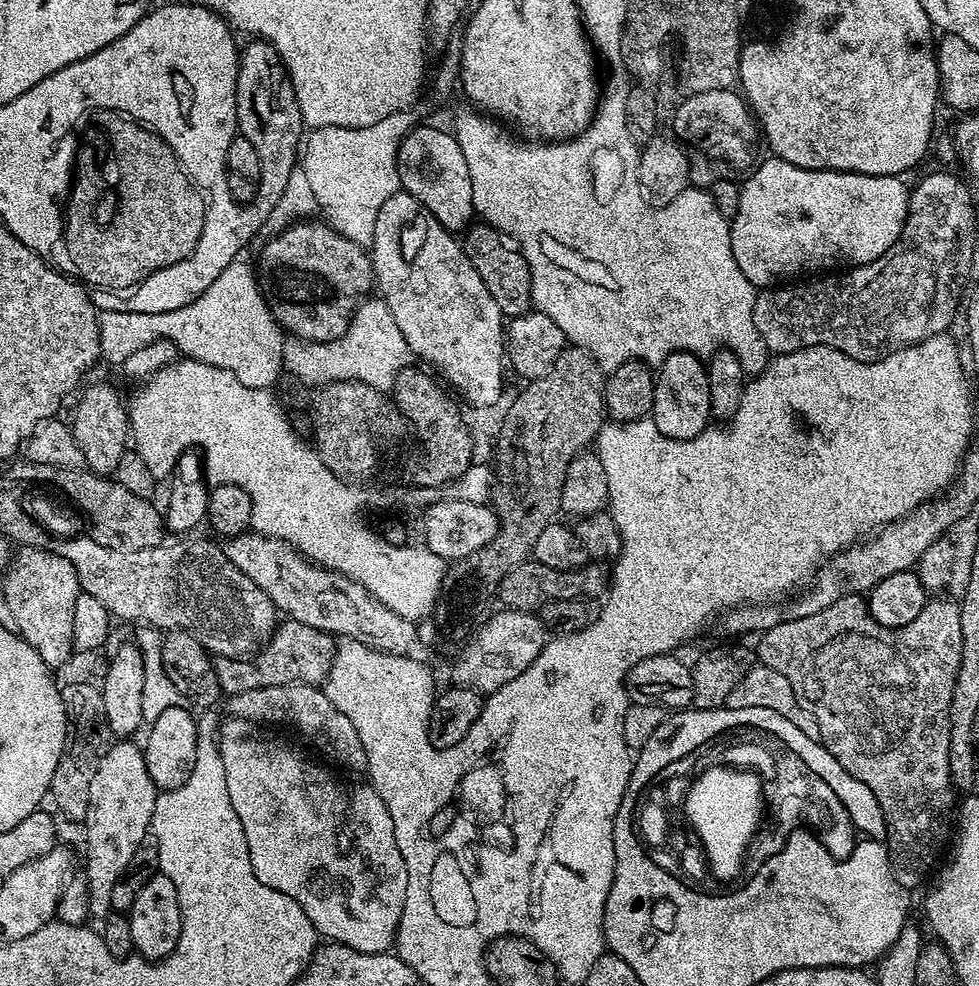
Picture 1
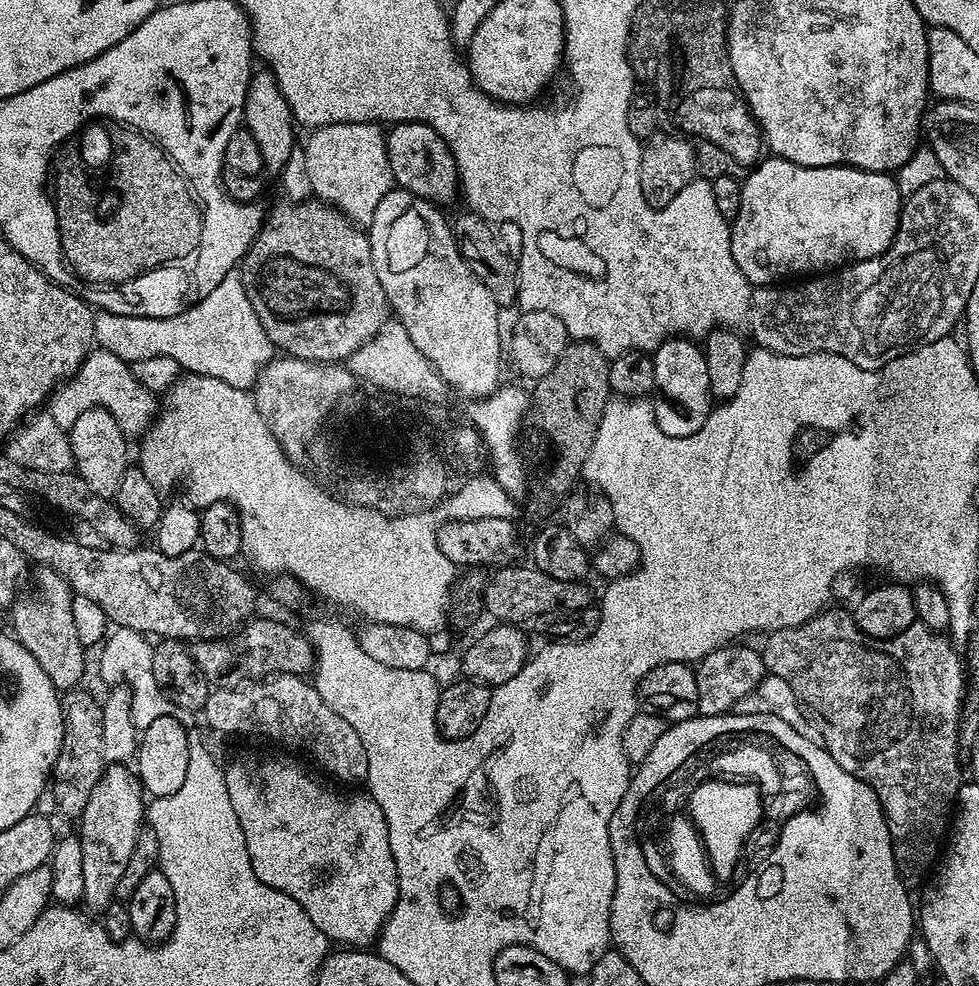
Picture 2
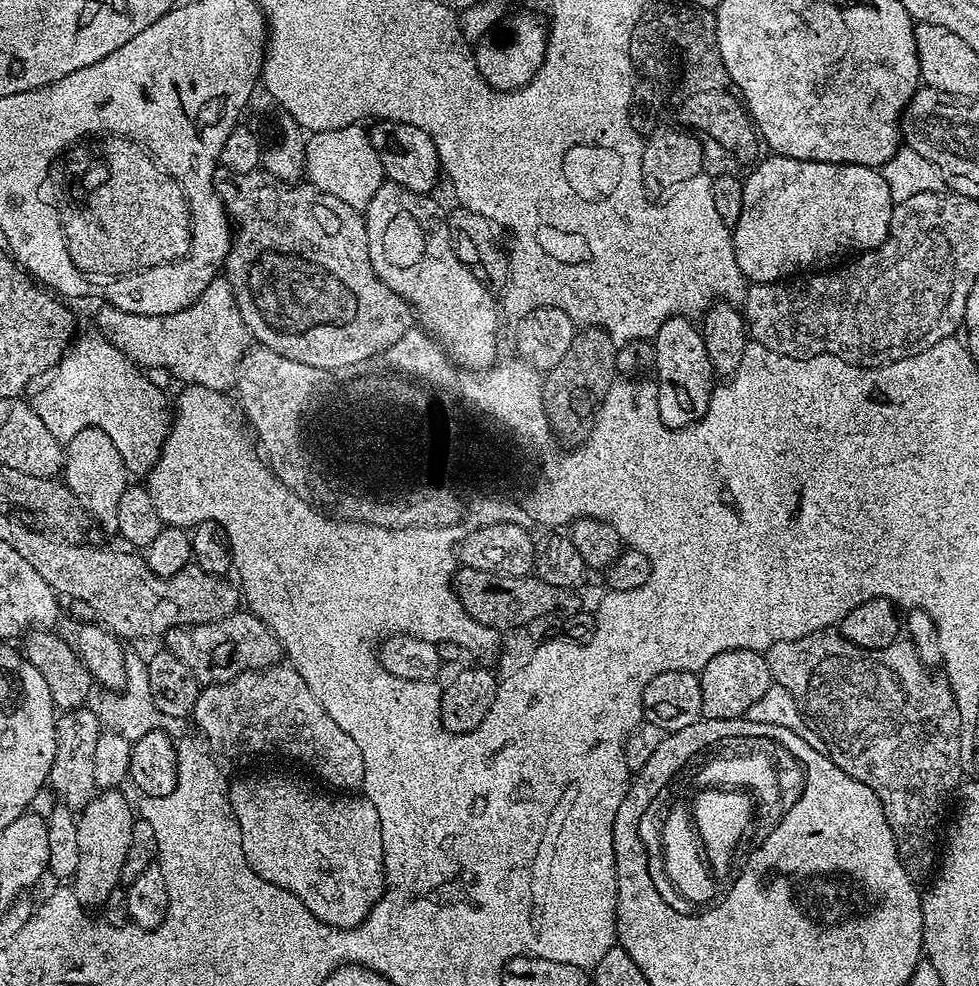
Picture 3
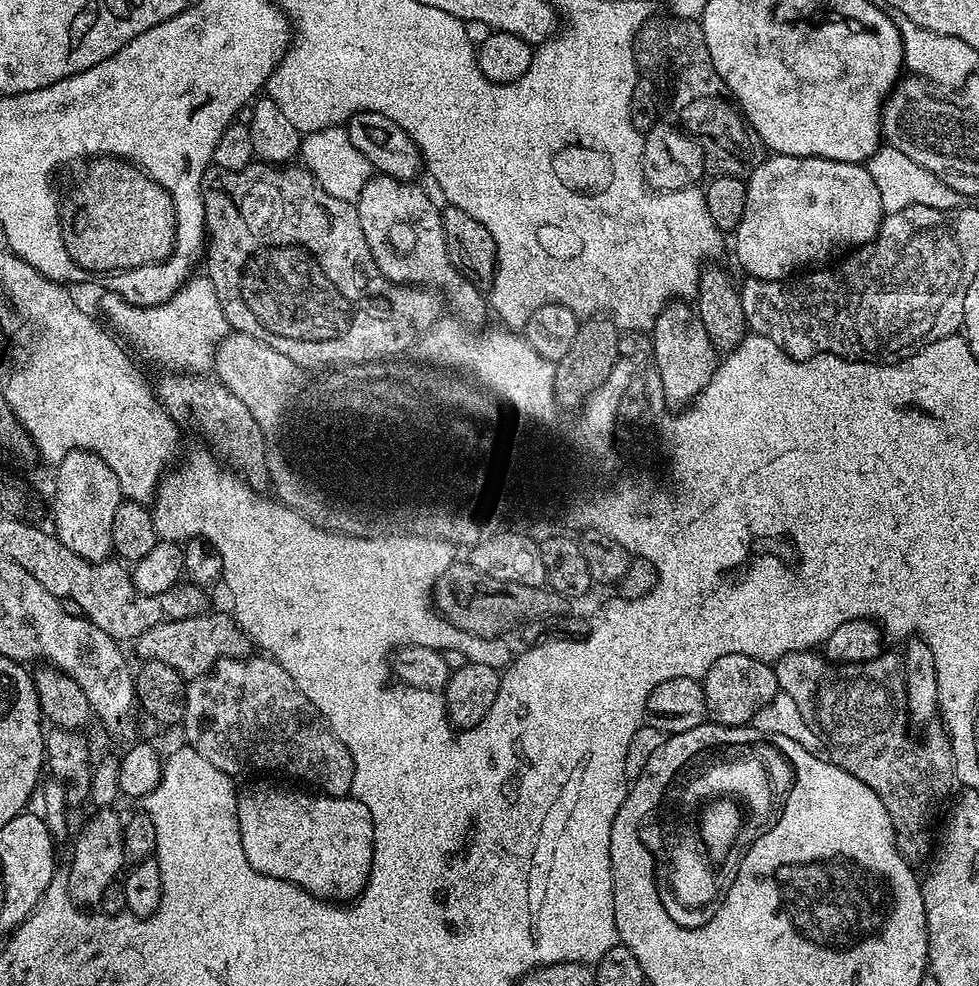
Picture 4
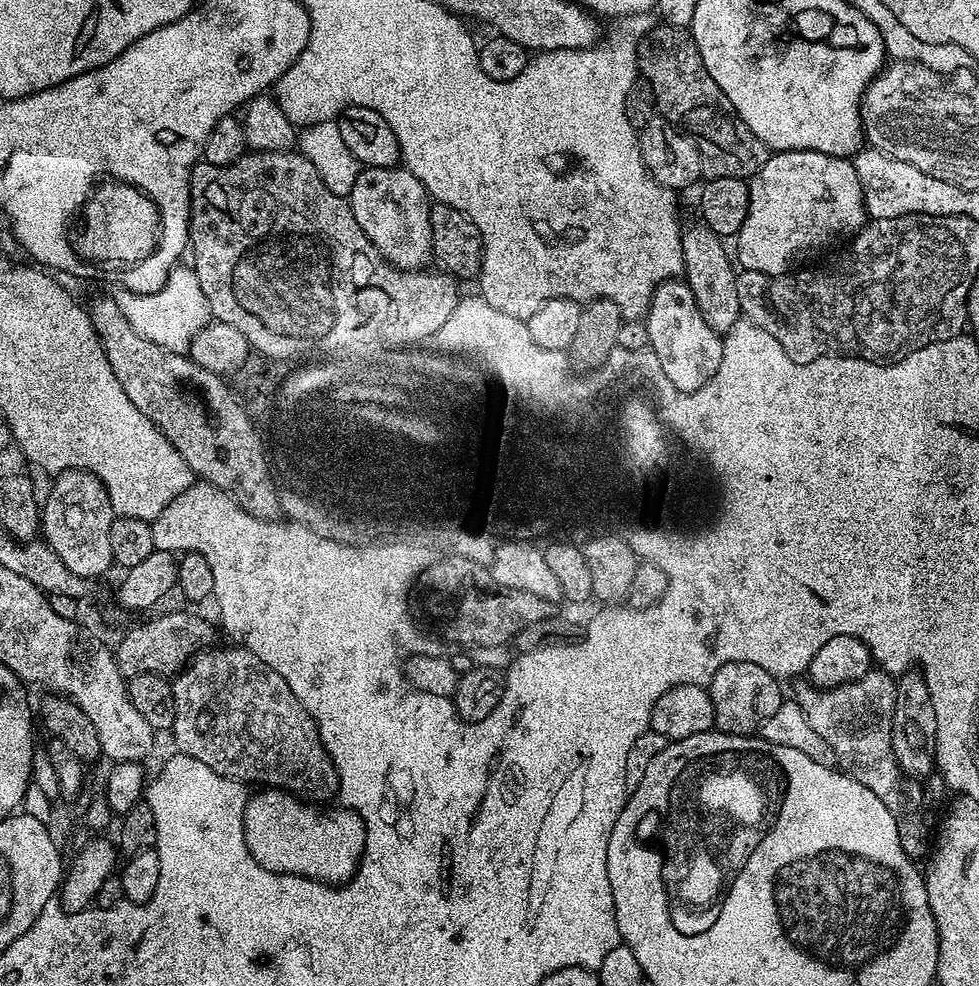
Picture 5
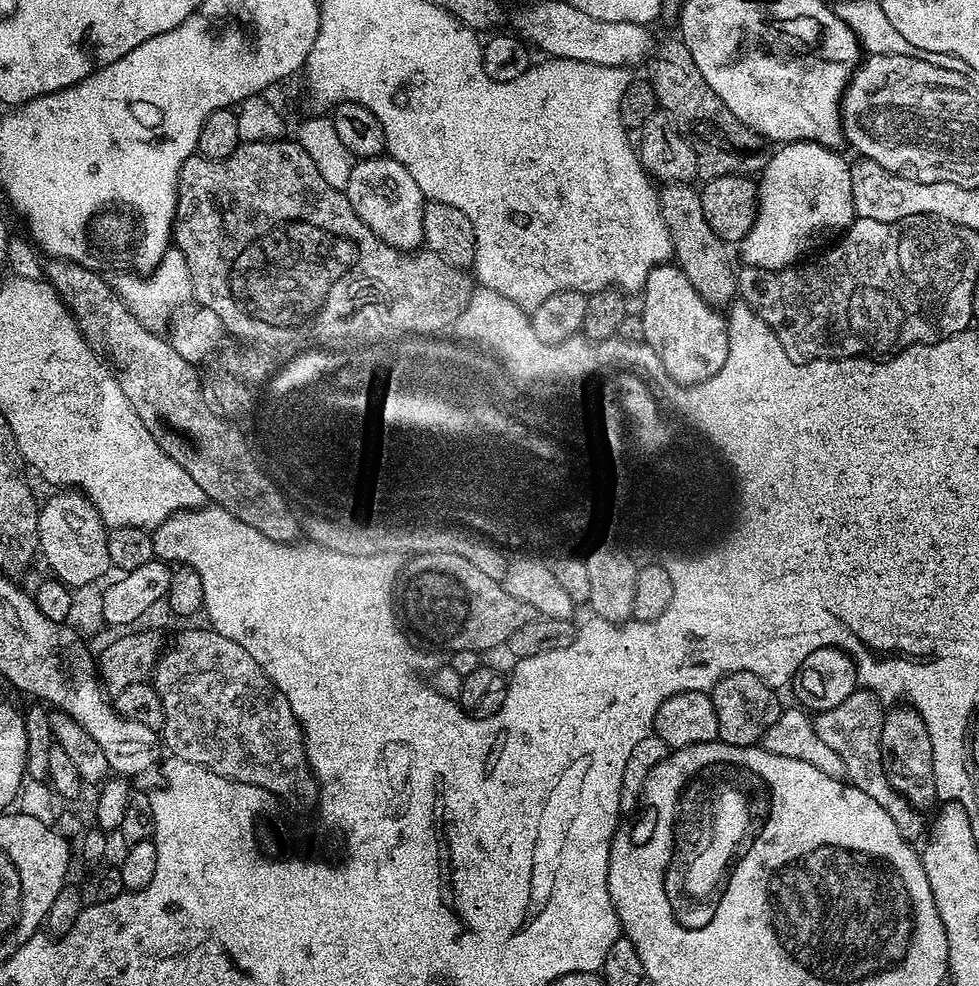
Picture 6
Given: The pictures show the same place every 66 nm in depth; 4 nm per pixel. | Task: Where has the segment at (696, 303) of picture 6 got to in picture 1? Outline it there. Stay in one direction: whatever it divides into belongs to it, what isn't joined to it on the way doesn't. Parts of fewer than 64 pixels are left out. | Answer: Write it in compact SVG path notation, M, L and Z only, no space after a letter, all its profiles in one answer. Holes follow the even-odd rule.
M672 352L655 373L650 419L662 434L666 434L666 438L689 440L709 427L711 416L710 382L705 361L693 352Z

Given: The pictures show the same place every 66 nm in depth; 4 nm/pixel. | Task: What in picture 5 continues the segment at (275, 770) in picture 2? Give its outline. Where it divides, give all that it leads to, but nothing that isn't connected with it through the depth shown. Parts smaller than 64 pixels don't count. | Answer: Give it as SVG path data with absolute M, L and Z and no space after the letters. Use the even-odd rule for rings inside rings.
M264 788L249 795L248 805L244 811L244 841L258 866L271 872L285 872L295 876L305 876L323 884L347 884L360 867L360 859L364 857L366 830L362 818L349 808L335 806L317 806L305 802L291 792L283 792L281 788Z

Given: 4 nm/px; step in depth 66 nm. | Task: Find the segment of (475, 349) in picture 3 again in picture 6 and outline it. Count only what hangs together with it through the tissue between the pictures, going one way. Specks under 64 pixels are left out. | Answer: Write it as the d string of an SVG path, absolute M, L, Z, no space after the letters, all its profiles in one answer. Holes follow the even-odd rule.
M381 154L357 159L350 170L346 195L350 206L354 206L354 214L358 214L384 244L394 246L400 252L415 252L424 244L424 195L418 190L418 182L410 178L410 170L391 156Z

